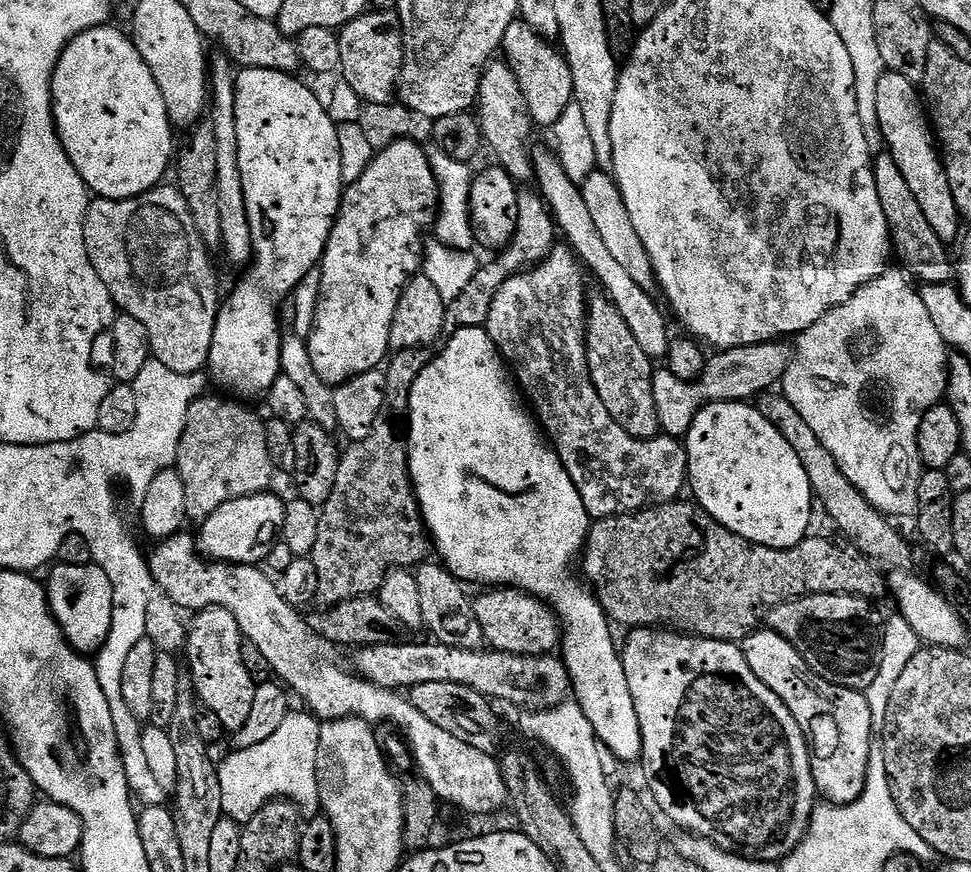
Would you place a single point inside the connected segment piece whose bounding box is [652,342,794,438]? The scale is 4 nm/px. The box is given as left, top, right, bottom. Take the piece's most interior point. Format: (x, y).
(733, 374)

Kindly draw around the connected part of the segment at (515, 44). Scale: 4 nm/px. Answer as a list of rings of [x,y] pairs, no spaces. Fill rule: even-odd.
[[[518,18],[506,29],[502,56],[510,70],[514,70],[514,78],[518,78],[518,87],[522,90],[533,125],[540,127],[541,124],[544,130],[552,129],[558,118],[562,118],[566,106],[574,103],[574,78],[563,51],[553,41],[539,36],[525,20]]]

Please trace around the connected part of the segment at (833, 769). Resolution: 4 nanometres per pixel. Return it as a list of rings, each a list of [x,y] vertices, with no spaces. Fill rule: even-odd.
[[[764,626],[742,641],[744,657],[754,674],[794,714],[798,726],[808,739],[812,754],[812,773],[816,791],[829,804],[854,802],[866,786],[870,754],[874,747],[872,715],[868,697],[855,688],[843,688],[826,682],[802,658],[802,654],[782,634]]]

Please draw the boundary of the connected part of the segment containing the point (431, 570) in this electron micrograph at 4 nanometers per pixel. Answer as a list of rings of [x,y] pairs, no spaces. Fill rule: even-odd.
[[[425,562],[415,569],[418,582],[418,595],[422,605],[423,627],[432,631],[431,639],[438,644],[454,646],[458,650],[480,650],[486,641],[482,626],[476,617],[476,605],[473,597],[467,596],[465,585],[449,574],[443,563]]]

